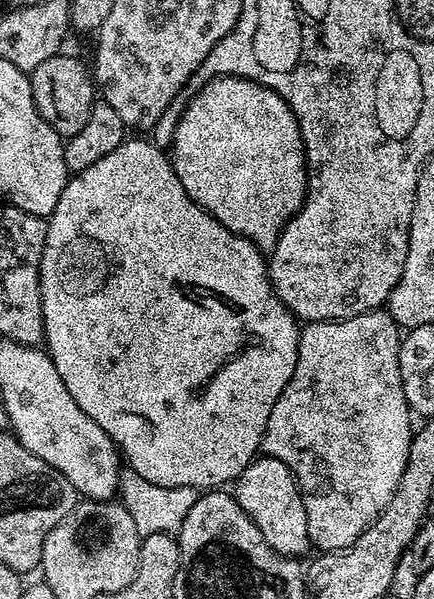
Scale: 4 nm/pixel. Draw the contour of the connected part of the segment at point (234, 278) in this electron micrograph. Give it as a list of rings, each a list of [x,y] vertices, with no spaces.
[[[127,137],[113,153],[68,178],[61,201],[57,201],[57,209],[53,209],[47,219],[39,280],[45,350],[53,365],[57,365],[57,373],[61,381],[65,381],[65,389],[69,389],[69,397],[73,397],[80,409],[109,433],[126,466],[159,486],[219,489],[234,484],[240,473],[260,454],[269,413],[273,413],[273,405],[277,405],[277,397],[281,397],[285,385],[289,385],[297,365],[301,327],[273,289],[264,252],[245,237],[225,229],[221,221],[214,219],[193,201],[193,197],[189,197],[189,193],[185,193],[185,185],[181,185],[164,148],[156,147],[150,138]]]

